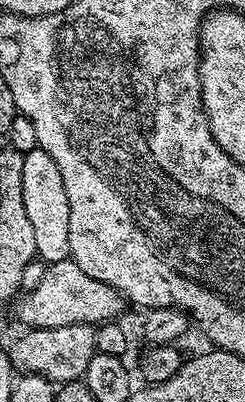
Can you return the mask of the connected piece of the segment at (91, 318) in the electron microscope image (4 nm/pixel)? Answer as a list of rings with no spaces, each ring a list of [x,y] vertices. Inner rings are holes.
[[[71,259],[51,262],[38,287],[25,292],[20,299],[16,317],[24,327],[53,329],[71,325],[99,326],[101,323],[112,323],[117,320],[116,290],[98,279],[90,279],[90,275],[86,275],[86,271],[82,271],[82,267],[78,267],[78,263]]]

